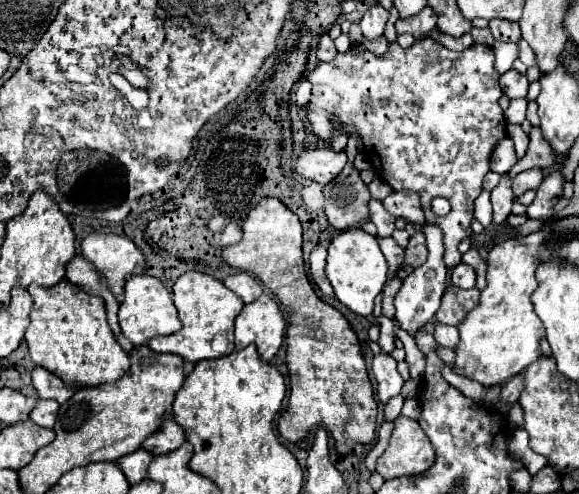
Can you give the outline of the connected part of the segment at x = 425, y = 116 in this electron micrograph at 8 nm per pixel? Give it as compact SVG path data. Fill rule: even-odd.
M421 39L407 49L399 43L389 43L383 55L349 47L345 53L337 53L335 59L319 63L307 79L313 85L311 99L305 107L313 135L327 143L327 117L335 115L347 135L361 137L363 155L385 183L395 191L407 189L419 193L425 217L431 223L439 223L445 233L445 265L449 269L459 265L461 253L457 245L471 235L473 203L481 195L481 181L489 171L491 151L505 137L507 125L503 109L499 107L499 97L503 93L499 87L499 73L493 67L491 47L473 43L469 49L455 53L433 39ZM435 197L445 197L451 203L453 209L447 217L437 217L431 211L431 199Z

